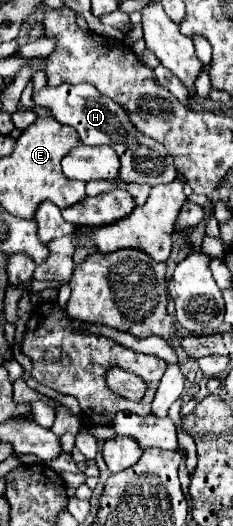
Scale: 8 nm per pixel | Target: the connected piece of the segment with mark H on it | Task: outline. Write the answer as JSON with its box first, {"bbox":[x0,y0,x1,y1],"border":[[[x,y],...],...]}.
{"bbox":[33,84,175,184],"border":[[[59,84],[59,86],[45,86],[33,94],[33,104],[45,108],[51,112],[53,118],[57,118],[61,124],[73,126],[81,138],[83,144],[99,146],[109,144],[113,148],[125,146],[125,154],[121,156],[121,172],[119,178],[125,182],[137,182],[137,184],[169,184],[175,180],[175,166],[169,152],[165,152],[165,146],[157,140],[141,134],[129,116],[123,112],[119,104],[97,92],[91,84]]]}

